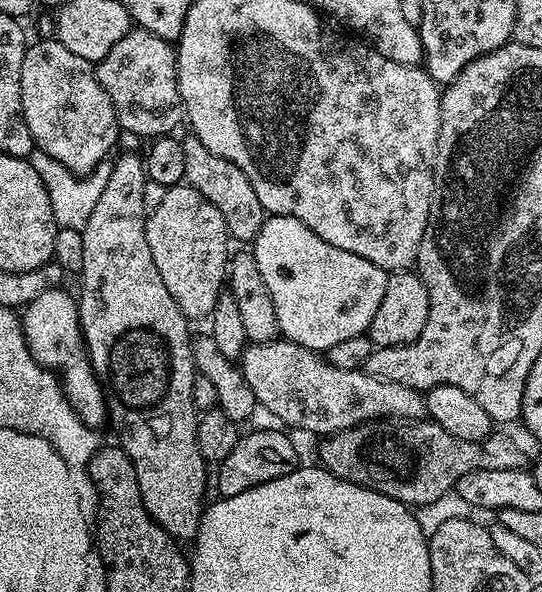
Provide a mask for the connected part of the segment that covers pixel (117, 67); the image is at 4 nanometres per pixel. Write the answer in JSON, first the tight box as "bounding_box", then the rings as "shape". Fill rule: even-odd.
{"bounding_box":[95,27,183,139],"shape":[[[140,27],[130,28],[122,32],[119,43],[109,46],[107,55],[96,62],[95,72],[97,81],[105,88],[113,104],[117,116],[118,126],[137,137],[152,139],[163,137],[174,132],[173,128],[183,121],[183,106],[181,94],[177,91],[177,54],[174,46],[168,41],[151,35],[146,29]]]}

